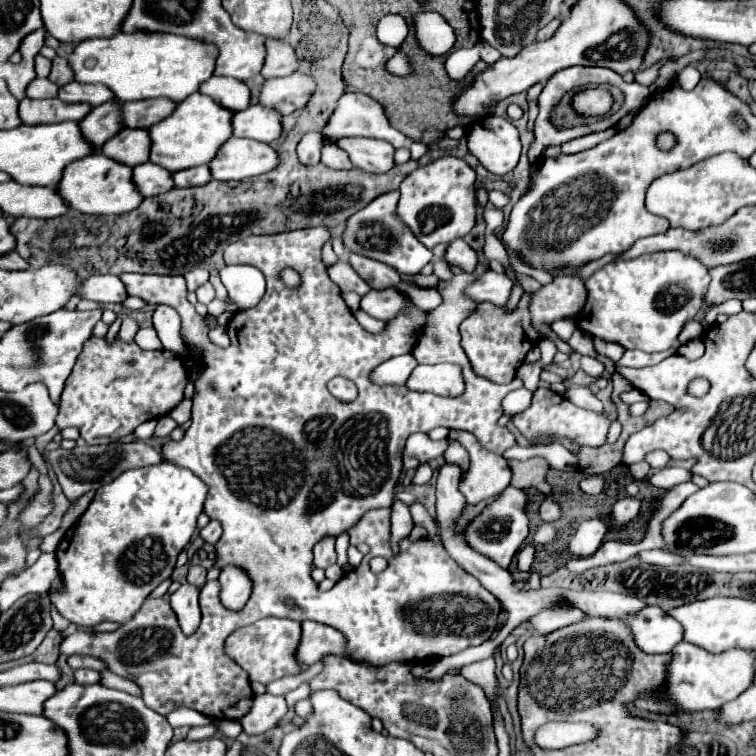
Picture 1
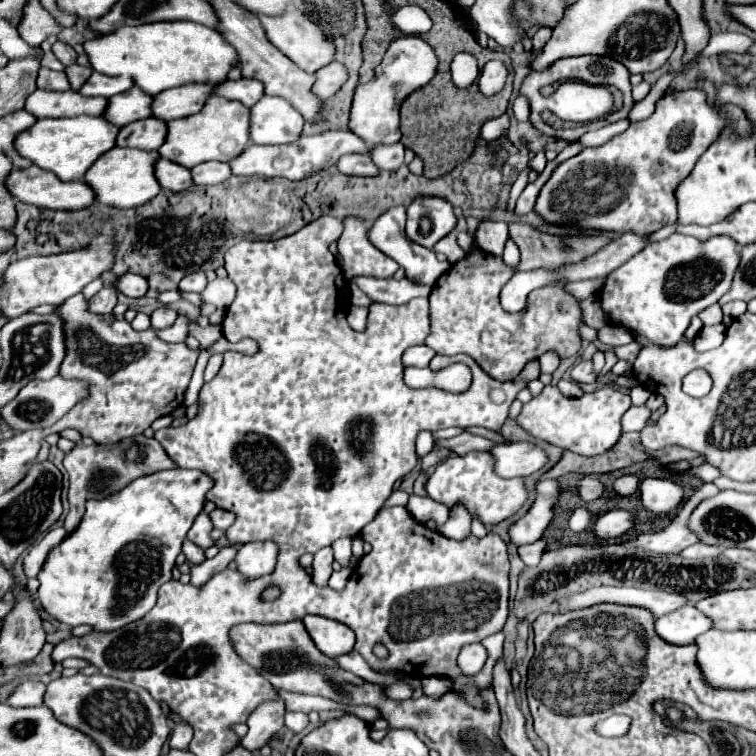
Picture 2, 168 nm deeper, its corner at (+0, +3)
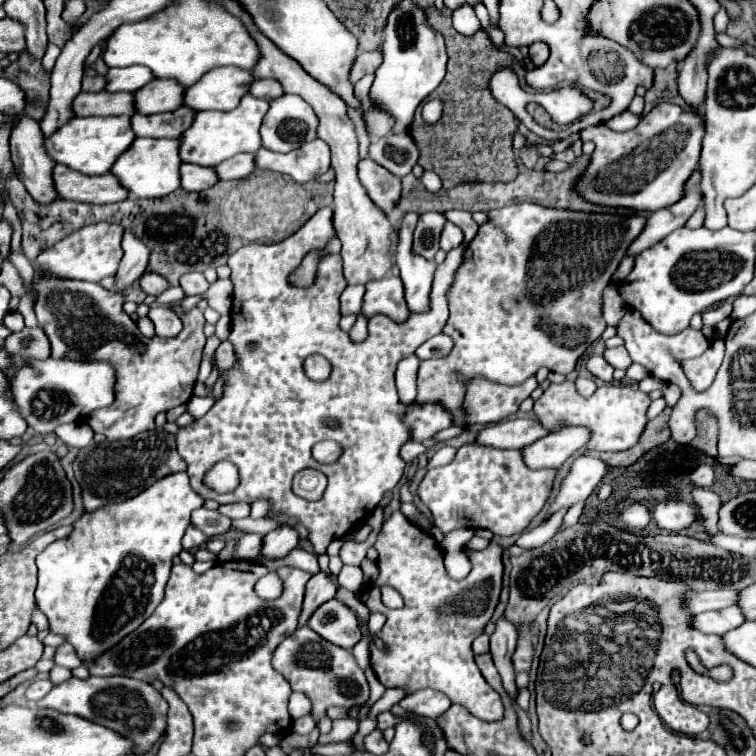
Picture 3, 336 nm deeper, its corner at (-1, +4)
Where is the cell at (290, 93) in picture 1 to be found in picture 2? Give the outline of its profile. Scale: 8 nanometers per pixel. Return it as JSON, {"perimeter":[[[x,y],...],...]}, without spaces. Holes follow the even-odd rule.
{"perimeter":[[[332,62],[332,64],[328,64],[328,66],[324,66],[322,70],[316,72],[316,86],[314,86],[314,90],[316,90],[316,94],[320,98],[326,100],[326,98],[334,96],[342,88],[342,84],[346,80],[348,80],[346,66],[342,62]]]}

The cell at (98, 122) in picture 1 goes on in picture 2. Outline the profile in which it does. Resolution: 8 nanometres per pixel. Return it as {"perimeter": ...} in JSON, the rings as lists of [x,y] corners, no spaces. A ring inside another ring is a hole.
{"perimeter":[[[132,86],[130,90],[116,94],[108,100],[108,108],[104,116],[110,122],[116,122],[116,126],[126,126],[130,122],[142,120],[152,116],[152,96],[144,94],[138,86]]]}

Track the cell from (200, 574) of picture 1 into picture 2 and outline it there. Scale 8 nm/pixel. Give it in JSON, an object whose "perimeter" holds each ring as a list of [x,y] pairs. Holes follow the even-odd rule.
{"perimeter":[[[188,539],[183,543],[182,552],[186,556],[186,560],[193,565],[202,563],[206,558],[204,550]]]}

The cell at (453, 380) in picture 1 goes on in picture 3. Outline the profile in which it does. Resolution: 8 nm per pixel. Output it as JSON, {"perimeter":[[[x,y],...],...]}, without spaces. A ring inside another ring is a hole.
{"perimeter":[[[415,355],[405,357],[397,365],[397,389],[399,397],[403,403],[411,403],[417,395],[417,369],[419,369],[419,359]]]}

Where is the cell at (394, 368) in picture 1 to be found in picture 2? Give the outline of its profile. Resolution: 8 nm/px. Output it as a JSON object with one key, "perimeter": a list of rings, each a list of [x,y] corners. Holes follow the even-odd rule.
{"perimeter":[[[420,344],[420,346],[412,346],[404,352],[402,356],[402,362],[404,366],[416,366],[416,368],[426,368],[430,364],[430,360],[436,356],[436,352],[426,346],[426,344]]]}

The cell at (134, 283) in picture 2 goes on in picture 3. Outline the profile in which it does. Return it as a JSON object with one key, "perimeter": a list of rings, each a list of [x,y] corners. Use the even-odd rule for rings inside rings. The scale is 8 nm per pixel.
{"perimeter":[[[143,273],[139,279],[139,285],[147,295],[161,295],[169,287],[167,281],[157,273]]]}

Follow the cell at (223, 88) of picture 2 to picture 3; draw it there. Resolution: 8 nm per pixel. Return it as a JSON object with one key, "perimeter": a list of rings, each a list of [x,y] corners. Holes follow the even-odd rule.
{"perimeter":[[[257,79],[251,87],[249,87],[249,93],[257,99],[265,99],[265,101],[271,101],[279,95],[283,95],[283,89],[281,89],[281,83],[275,81],[275,79]]]}

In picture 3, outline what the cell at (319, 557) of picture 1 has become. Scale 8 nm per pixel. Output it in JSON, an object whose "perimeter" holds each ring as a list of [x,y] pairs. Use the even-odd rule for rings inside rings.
{"perimeter":[[[319,571],[317,575],[313,575],[307,583],[307,593],[305,593],[305,601],[303,601],[303,611],[299,617],[299,625],[305,625],[307,619],[311,617],[311,613],[325,601],[329,601],[335,595],[335,585],[329,579],[327,573]]]}

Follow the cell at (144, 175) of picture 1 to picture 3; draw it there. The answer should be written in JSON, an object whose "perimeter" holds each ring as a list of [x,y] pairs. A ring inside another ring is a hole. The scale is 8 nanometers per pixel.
{"perimeter":[[[191,163],[181,165],[181,187],[185,191],[203,191],[215,183],[217,183],[217,175],[211,167],[201,167]]]}

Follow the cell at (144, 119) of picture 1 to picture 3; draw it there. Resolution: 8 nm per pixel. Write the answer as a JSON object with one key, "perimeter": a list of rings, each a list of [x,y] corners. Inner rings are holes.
{"perimeter":[[[235,67],[213,69],[213,73],[205,73],[205,77],[201,77],[201,81],[197,81],[197,85],[191,85],[189,89],[185,89],[183,105],[193,109],[193,111],[207,111],[207,109],[229,111],[229,109],[235,109],[239,105],[239,99],[249,91],[251,81],[253,81],[251,71],[245,71],[245,69],[235,69]]]}

